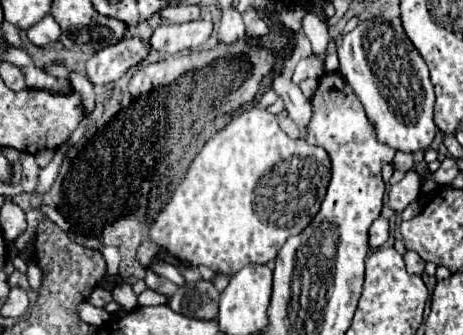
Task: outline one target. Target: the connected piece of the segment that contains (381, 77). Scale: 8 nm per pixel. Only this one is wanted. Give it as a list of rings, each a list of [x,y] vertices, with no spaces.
[[[375,18],[371,24],[361,22],[353,32],[343,36],[339,44],[339,64],[343,78],[363,102],[381,142],[401,152],[429,148],[437,132],[433,122],[435,92],[429,80],[429,68],[407,38],[399,20],[397,30],[383,18]]]

